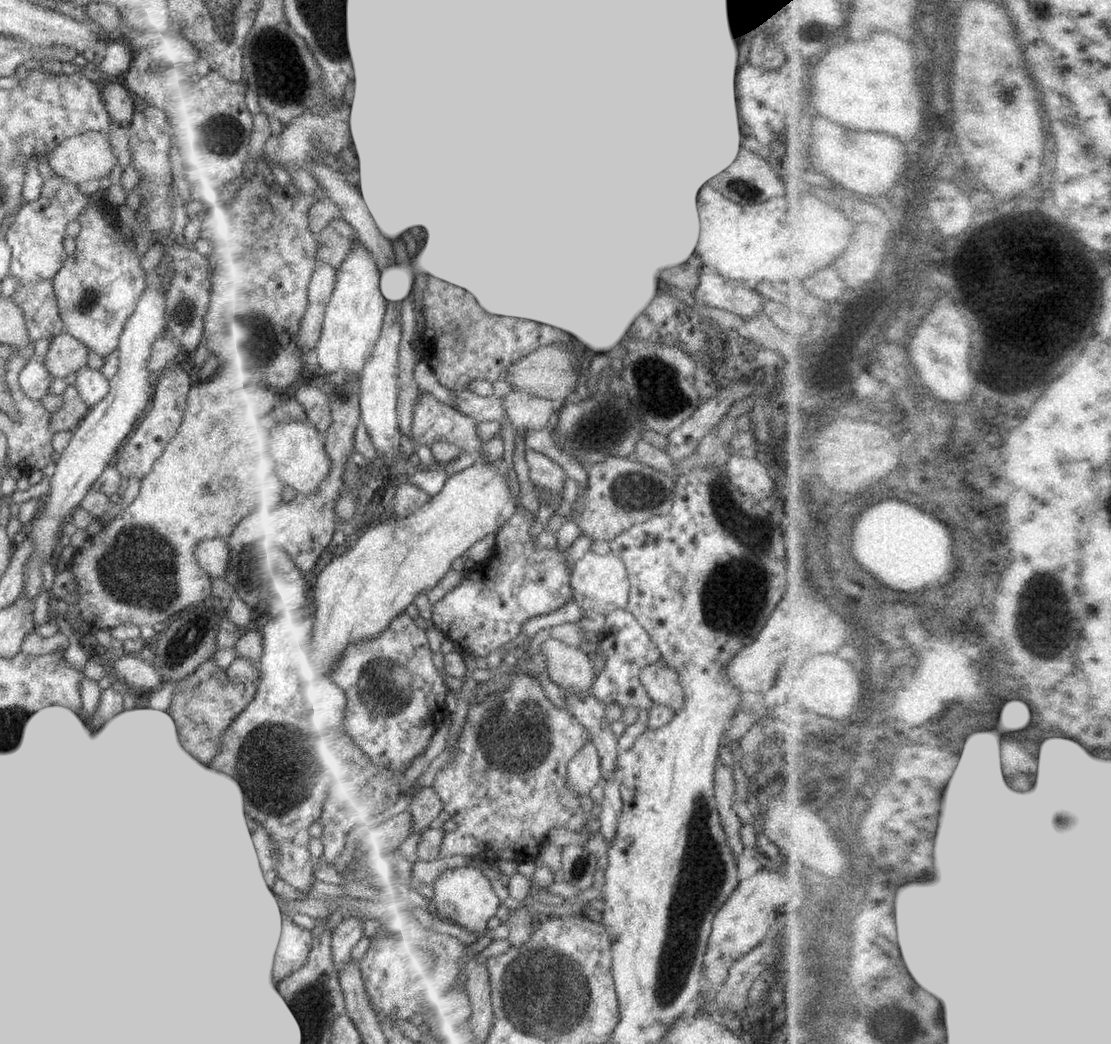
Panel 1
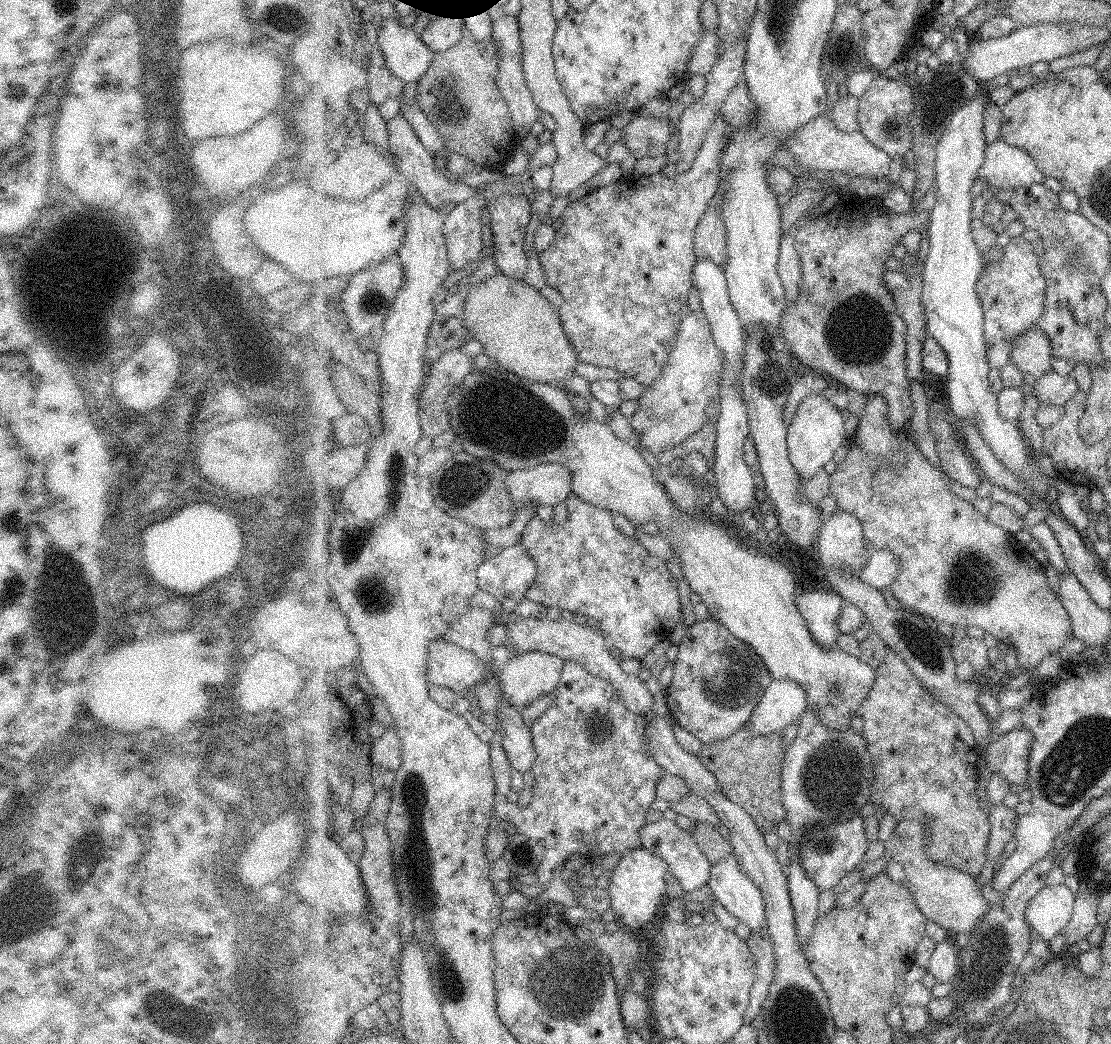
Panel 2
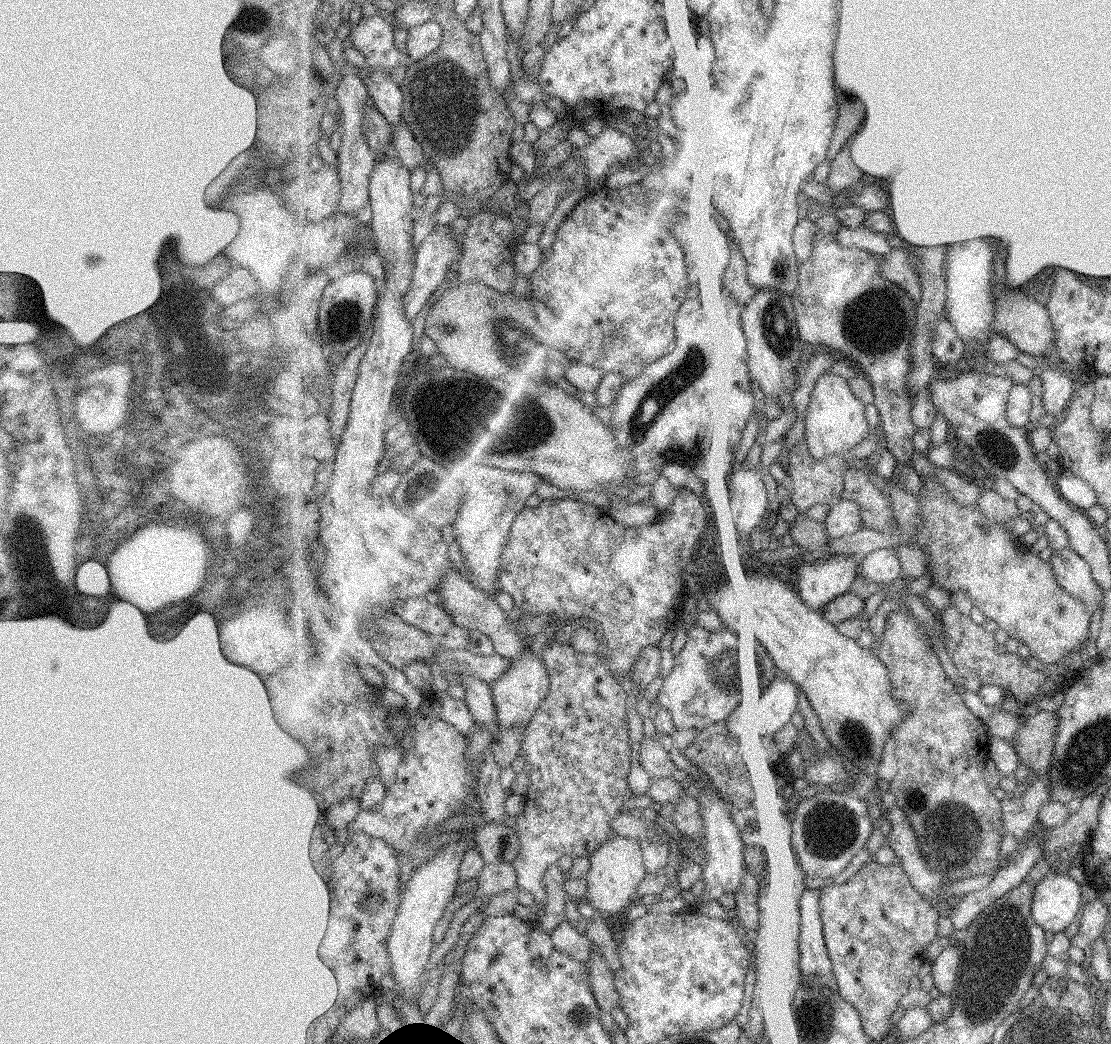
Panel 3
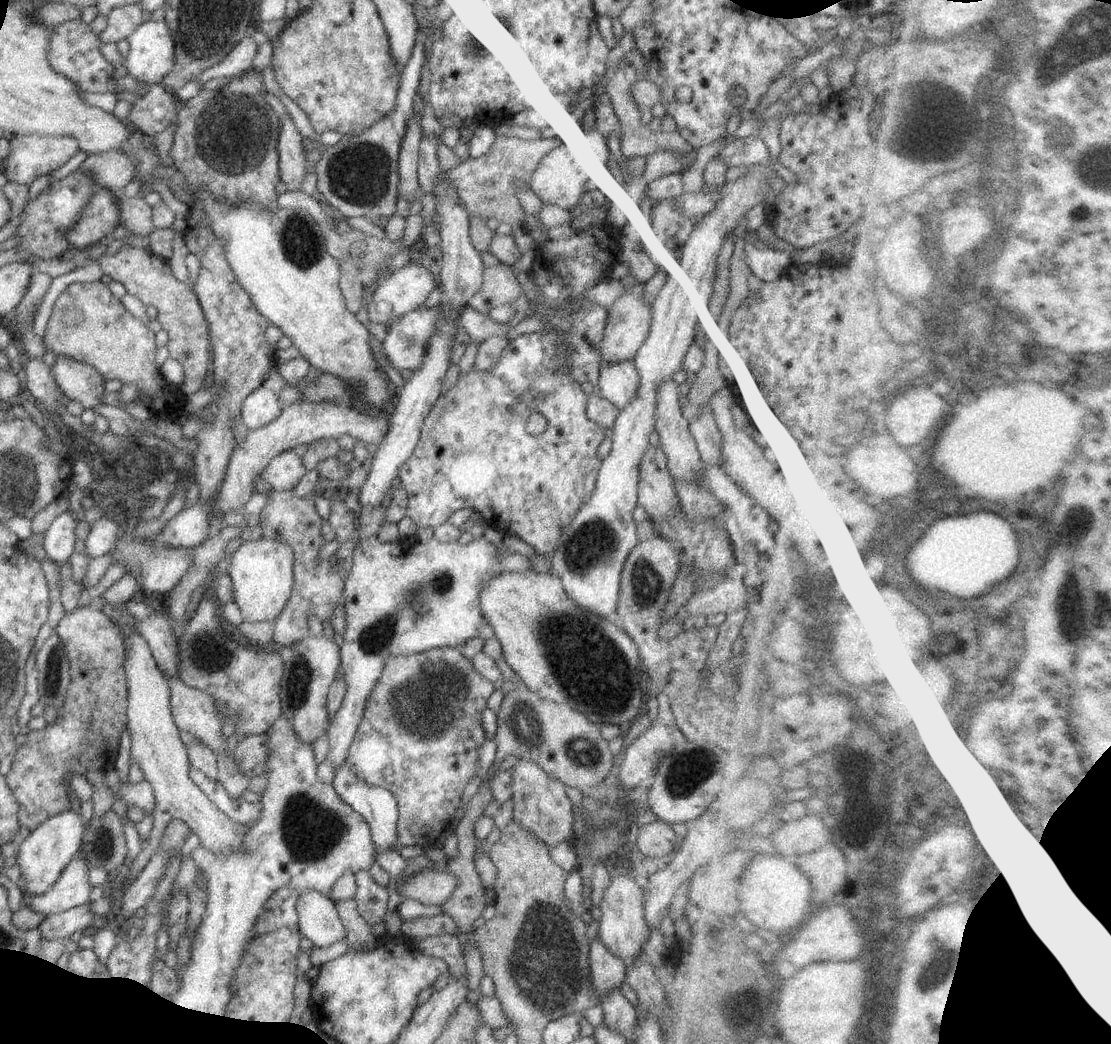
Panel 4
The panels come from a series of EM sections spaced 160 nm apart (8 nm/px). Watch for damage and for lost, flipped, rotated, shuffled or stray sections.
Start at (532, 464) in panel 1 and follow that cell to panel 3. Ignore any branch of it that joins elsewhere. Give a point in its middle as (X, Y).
(495, 497)

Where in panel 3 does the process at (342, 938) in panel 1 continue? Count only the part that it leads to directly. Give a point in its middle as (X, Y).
(725, 866)

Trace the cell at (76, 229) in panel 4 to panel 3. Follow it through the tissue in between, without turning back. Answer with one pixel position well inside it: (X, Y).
(1036, 740)

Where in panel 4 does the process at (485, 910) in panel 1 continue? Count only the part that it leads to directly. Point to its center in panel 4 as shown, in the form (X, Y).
(559, 178)

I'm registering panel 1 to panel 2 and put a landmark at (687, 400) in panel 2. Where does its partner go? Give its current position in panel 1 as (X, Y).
(425, 409)

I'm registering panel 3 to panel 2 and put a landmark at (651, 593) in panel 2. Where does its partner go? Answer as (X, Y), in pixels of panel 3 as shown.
(647, 587)

